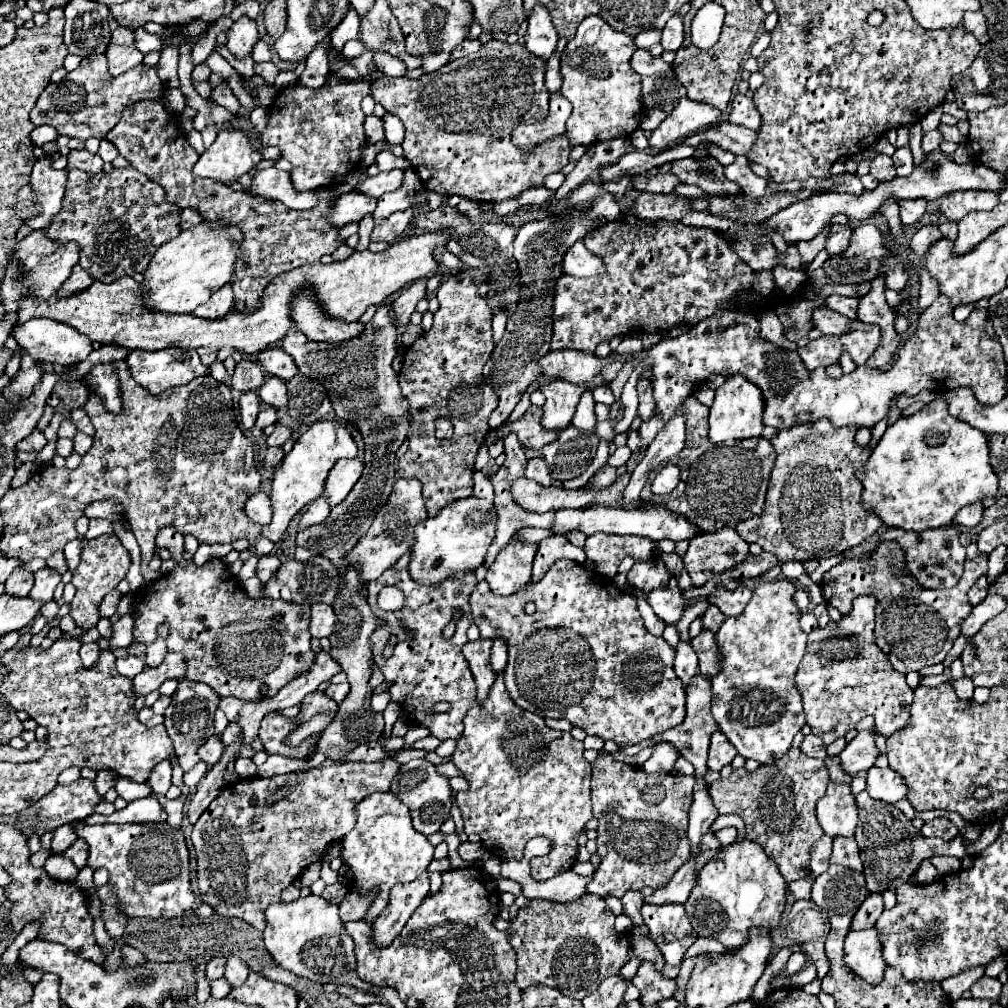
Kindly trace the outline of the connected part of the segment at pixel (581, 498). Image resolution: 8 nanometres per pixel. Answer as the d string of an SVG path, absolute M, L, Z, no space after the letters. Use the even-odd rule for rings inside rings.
M629 474L621 476L617 482L601 490L589 490L587 486L579 490L565 490L555 486L543 488L533 480L519 478L511 486L511 494L521 508L531 512L549 512L559 508L585 508L591 504L621 508L621 494L627 482L629 482Z

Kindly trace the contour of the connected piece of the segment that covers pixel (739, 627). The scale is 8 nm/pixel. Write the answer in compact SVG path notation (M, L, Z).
M789 580L757 584L745 614L727 618L717 632L723 668L711 678L713 718L737 752L759 764L773 764L783 758L795 734L805 726L795 672L805 654L807 634L801 630L801 610L793 602L793 594L795 584Z

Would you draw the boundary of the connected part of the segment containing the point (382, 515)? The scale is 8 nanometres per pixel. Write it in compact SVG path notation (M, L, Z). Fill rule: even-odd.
M407 478L397 480L393 494L389 496L389 502L379 510L379 514L373 520L373 526L369 528L365 538L361 538L361 542L357 544L357 550L349 554L349 558L353 558L357 566L361 566L361 574L367 582L379 578L387 568L391 568L403 554L411 550L415 538L413 530L425 518L427 518L427 510L421 496L421 484L417 480L407 480Z

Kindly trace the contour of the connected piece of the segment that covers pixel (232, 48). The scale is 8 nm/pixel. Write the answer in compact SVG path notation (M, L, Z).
M241 16L237 22L233 22L233 26L227 30L227 50L235 56L235 58L247 58L251 56L251 50L255 46L255 42L259 40L259 32L257 32L257 24L255 20L251 20L249 16Z

